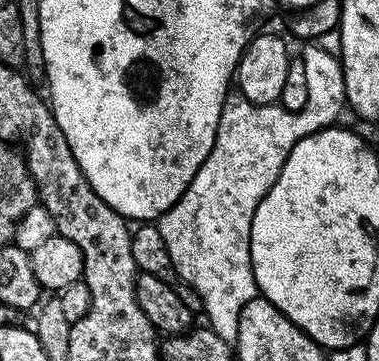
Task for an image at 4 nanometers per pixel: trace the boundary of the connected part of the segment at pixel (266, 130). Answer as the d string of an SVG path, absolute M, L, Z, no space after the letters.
M307 42L302 45L299 57L304 65L308 84L309 98L301 110L289 110L276 104L273 106L258 106L245 100L242 94L235 92L228 97L223 105L221 120L217 124L217 136L205 164L193 176L189 188L179 197L159 219L157 225L161 232L161 240L165 240L165 248L169 248L171 263L175 269L178 281L191 287L201 300L202 313L207 314L206 325L221 340L232 344L237 340L237 326L241 316L241 308L249 304L249 300L257 297L253 264L251 263L251 225L253 212L257 212L257 204L273 188L277 176L281 176L281 168L285 168L285 160L293 148L305 136L327 129L338 120L339 114L346 107L346 91L319 90L319 84L335 84L341 86L344 82L344 70L340 57L331 55L317 42Z

